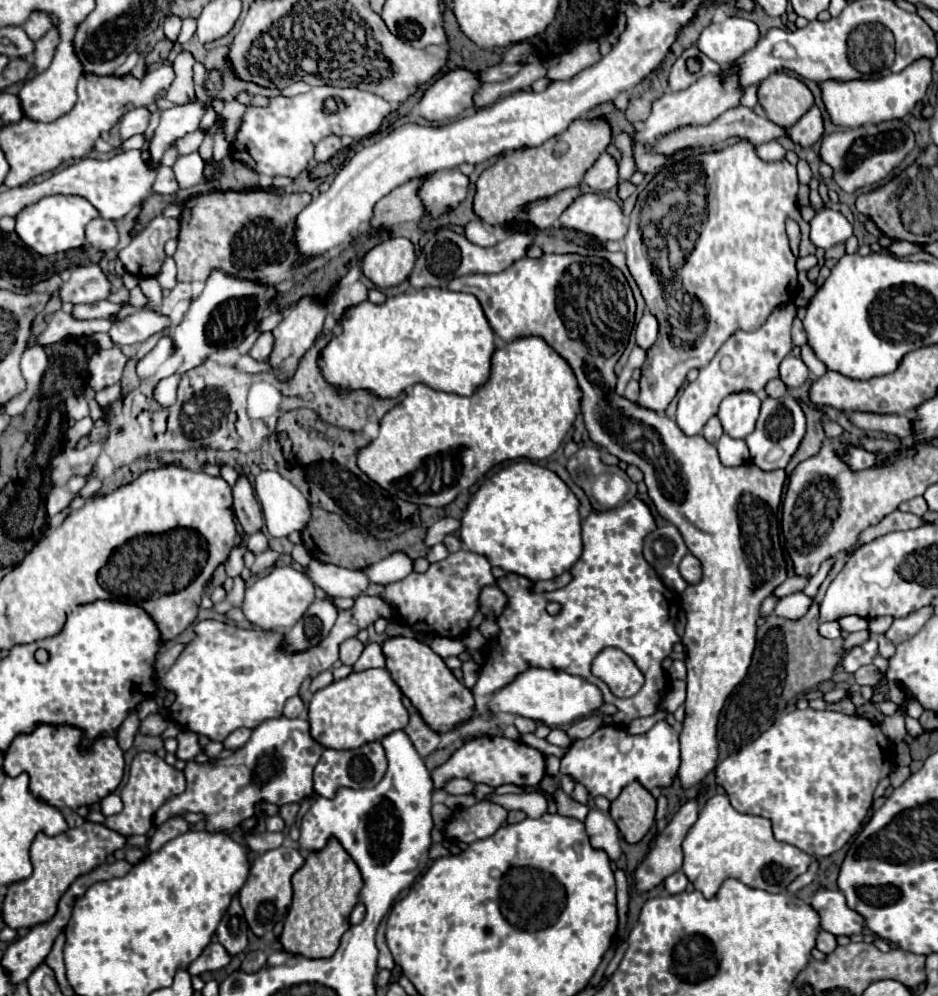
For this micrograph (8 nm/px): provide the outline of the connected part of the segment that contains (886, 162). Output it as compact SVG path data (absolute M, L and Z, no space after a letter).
M884 121L880 125L864 125L856 129L836 131L822 139L820 161L834 169L834 183L846 191L854 193L862 187L876 185L888 177L914 149L914 133L904 121Z

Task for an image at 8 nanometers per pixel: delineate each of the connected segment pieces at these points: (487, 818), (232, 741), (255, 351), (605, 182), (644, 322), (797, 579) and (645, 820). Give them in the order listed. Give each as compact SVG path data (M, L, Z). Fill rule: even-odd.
M476 803L468 809L454 813L454 817L446 825L446 837L464 843L486 839L506 823L506 815L508 811L496 803Z
M236 729L236 731L232 731L226 739L224 739L224 749L240 749L240 747L244 747L246 745L246 741L250 739L250 729Z
M268 331L268 333L262 333L258 337L258 341L254 343L254 347L250 349L250 355L256 359L256 361L268 361L270 353L272 353L272 347L274 347L274 335Z
M602 153L598 161L584 175L584 183L596 191L608 191L616 187L618 181L620 181L618 163L610 153Z
M644 311L644 317L636 327L636 345L648 351L656 343L656 335L658 335L658 321L656 317L652 317L652 313Z
M792 575L788 577L788 581L784 581L784 585L780 585L780 589L776 589L776 597L786 597L790 593L796 593L796 591L802 591L806 585L808 585L808 579L810 577L802 577L802 575Z
M638 781L624 787L610 805L610 815L628 843L638 843L650 831L654 813L656 799Z

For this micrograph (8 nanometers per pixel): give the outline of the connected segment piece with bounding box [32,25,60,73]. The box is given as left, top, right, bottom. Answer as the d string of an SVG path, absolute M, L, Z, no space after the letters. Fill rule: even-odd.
M52 25L52 29L36 43L36 49L34 49L34 67L38 73L42 73L44 69L48 69L48 65L52 63L52 57L54 57L54 51L60 43L60 33L58 33L58 27Z

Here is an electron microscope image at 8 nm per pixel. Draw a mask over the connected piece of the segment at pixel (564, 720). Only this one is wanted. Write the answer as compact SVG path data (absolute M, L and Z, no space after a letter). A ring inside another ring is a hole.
M528 669L518 675L510 685L496 691L488 701L488 709L492 713L514 713L534 721L542 721L548 727L570 725L578 719L592 715L602 705L602 691L594 683L560 669Z

